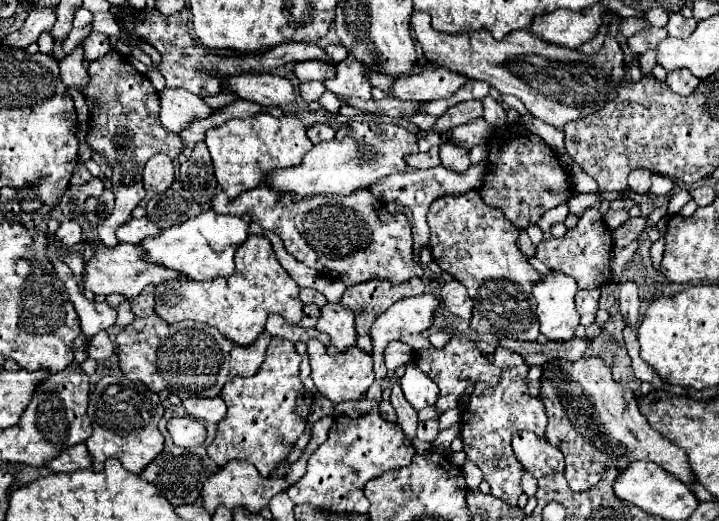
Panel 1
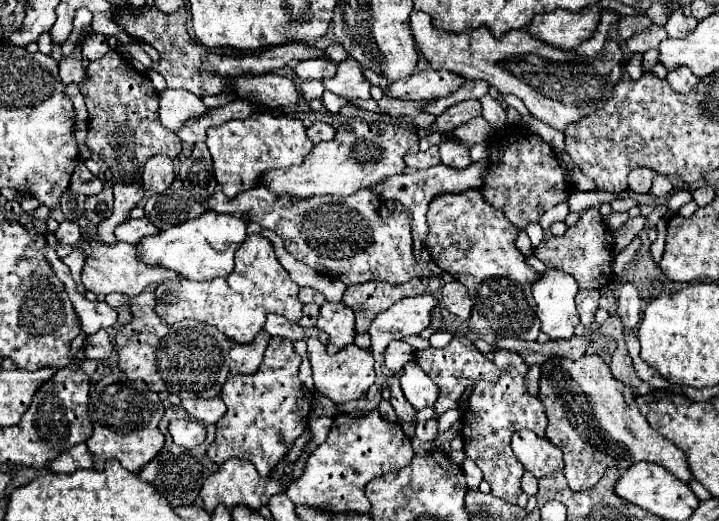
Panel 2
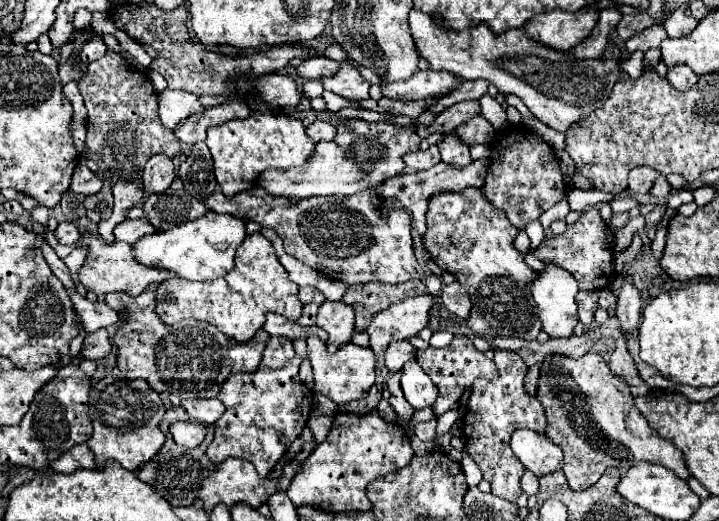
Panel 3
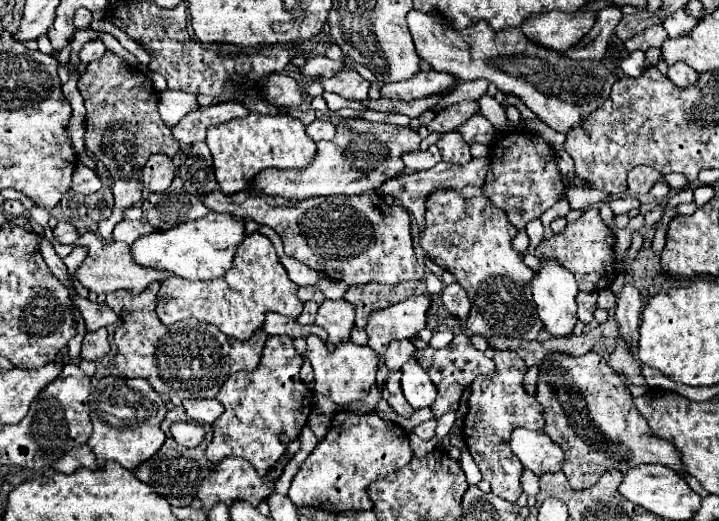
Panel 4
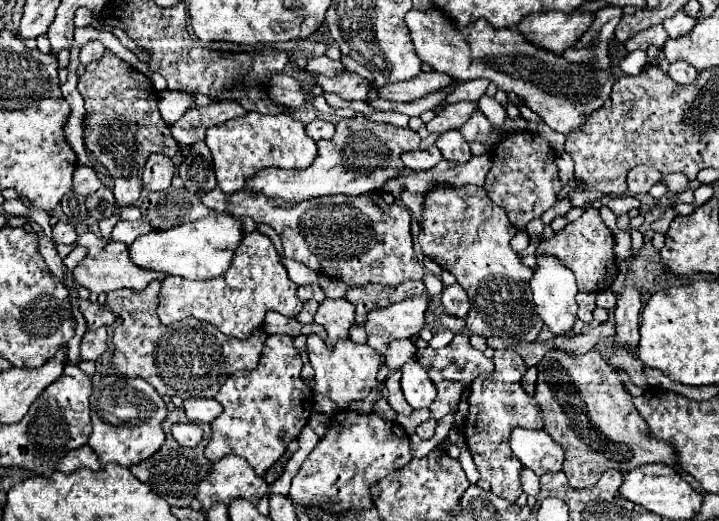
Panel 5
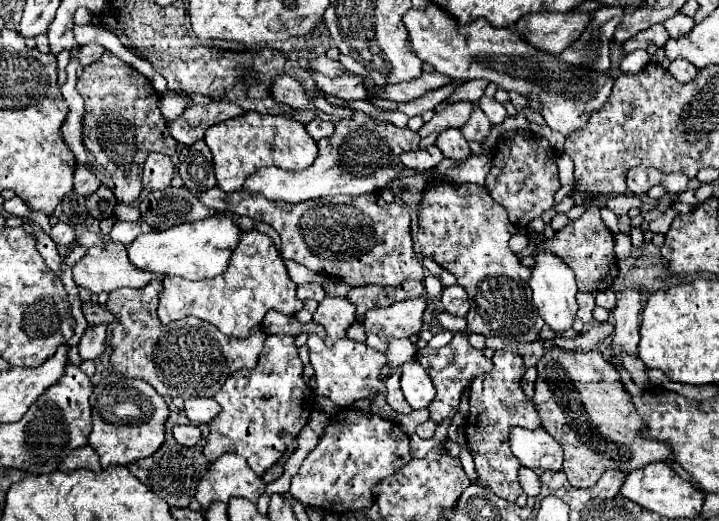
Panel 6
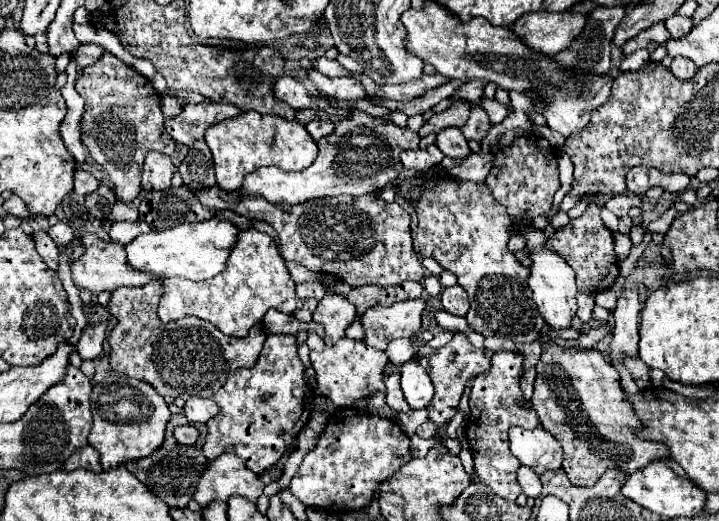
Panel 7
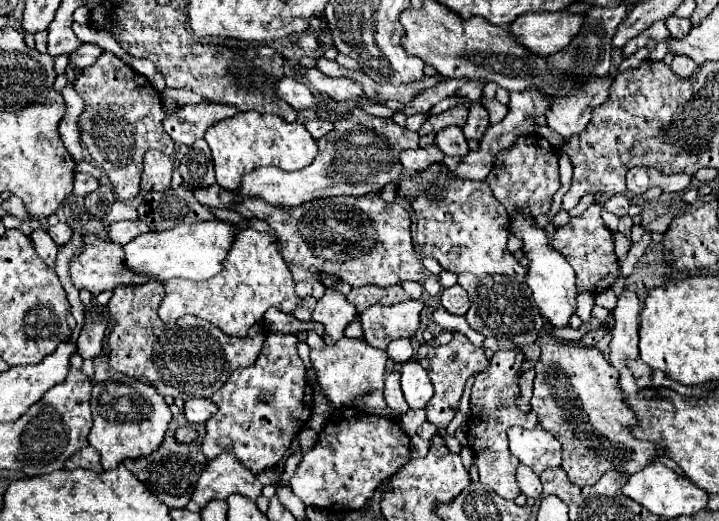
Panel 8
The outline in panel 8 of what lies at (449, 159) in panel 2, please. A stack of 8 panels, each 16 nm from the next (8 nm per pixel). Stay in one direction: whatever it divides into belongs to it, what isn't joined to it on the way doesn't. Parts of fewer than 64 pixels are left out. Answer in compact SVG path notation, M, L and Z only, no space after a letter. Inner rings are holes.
M444 128L444 132L436 134L436 146L446 156L466 156L470 152L460 128Z

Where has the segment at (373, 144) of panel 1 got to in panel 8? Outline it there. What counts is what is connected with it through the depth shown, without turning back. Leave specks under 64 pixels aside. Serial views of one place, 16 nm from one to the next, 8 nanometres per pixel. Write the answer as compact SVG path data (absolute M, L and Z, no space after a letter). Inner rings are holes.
M354 108L346 118L334 122L334 130L318 140L316 160L298 170L286 172L276 166L256 168L246 174L238 190L238 202L244 196L260 196L268 204L276 206L298 206L316 198L328 196L364 196L370 192L380 192L386 184L398 182L402 174L400 152L408 148L418 148L418 132L394 124L390 118L376 118L360 108Z

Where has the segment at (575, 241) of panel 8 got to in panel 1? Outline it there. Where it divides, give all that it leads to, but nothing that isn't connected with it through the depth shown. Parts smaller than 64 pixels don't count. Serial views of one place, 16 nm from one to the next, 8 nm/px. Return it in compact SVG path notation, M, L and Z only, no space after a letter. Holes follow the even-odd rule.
M588 208L580 216L578 226L574 230L568 230L564 238L544 238L538 244L536 258L544 262L550 270L558 270L572 276L578 288L590 290L590 288L602 288L604 284L610 282L612 278L612 270L608 266L610 252L612 252L612 234L604 224L602 214L596 208Z

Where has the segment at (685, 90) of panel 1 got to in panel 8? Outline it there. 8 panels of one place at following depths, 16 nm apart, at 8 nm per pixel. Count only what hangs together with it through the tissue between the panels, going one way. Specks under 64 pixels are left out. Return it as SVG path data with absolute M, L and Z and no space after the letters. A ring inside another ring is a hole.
M674 56L672 64L670 64L670 70L676 72L676 76L680 76L680 78L686 80L686 78L694 76L696 64L692 64L692 60L688 60L686 56Z

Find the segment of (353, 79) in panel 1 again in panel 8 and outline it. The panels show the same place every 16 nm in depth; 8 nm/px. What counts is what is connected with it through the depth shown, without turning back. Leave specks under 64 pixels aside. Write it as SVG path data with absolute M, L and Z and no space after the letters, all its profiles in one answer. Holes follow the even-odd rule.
M316 68L304 70L304 78L308 82L312 82L312 86L320 94L326 94L326 96L338 100L338 102L356 100L356 98L360 98L364 94L362 86L358 82L354 82L352 78L328 78L322 72L318 72Z

